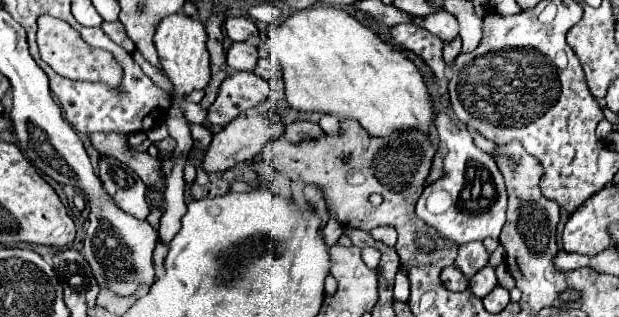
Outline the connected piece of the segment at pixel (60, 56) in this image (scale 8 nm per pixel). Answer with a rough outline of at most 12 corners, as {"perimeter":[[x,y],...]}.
{"perimeter":[[39,16],[41,60],[117,92],[123,68],[63,20]]}

